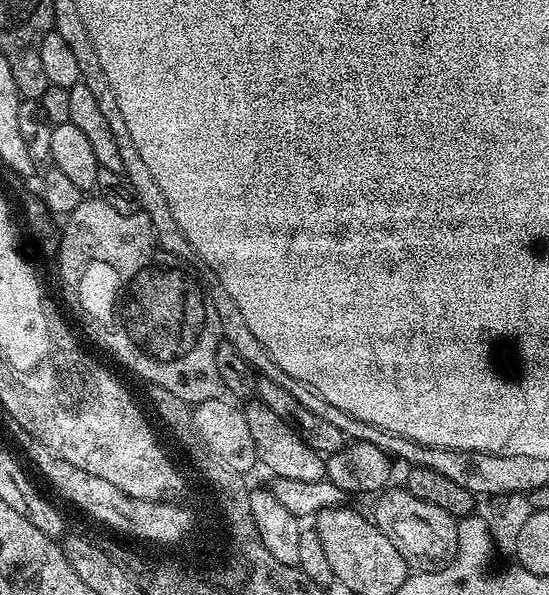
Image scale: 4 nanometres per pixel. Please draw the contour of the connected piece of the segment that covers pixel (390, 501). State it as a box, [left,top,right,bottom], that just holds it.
[374,486,458,572]

